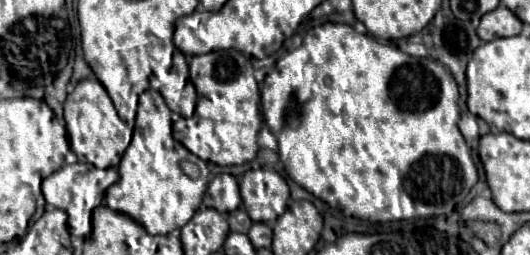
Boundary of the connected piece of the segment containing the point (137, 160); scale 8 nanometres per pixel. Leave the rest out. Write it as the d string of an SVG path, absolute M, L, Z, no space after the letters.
M147 90L139 96L133 140L119 163L119 180L109 186L105 194L107 206L111 210L131 216L149 234L169 234L175 228L185 226L201 206L203 194L209 184L207 168L201 172L199 178L189 178L181 170L179 164L183 160L191 160L195 164L201 162L185 146L173 140L171 114L160 93Z

